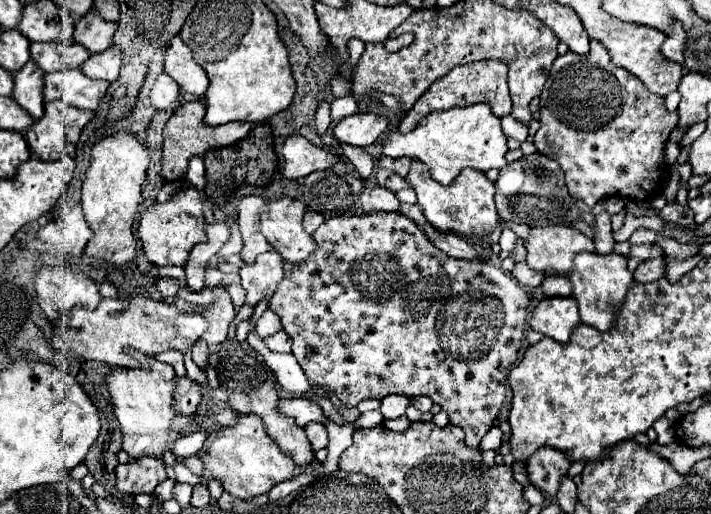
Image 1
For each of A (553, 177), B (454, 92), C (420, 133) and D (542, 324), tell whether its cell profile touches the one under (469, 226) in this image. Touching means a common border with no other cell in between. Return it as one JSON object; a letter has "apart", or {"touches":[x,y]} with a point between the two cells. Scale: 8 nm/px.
{"A":{"touches":[494,201]},"B":"apart","C":{"touches":[438,181]},"D":"apart"}

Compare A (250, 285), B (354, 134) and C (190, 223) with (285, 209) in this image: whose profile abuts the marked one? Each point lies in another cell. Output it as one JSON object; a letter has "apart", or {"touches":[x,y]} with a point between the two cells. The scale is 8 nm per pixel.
{"A":{"touches":[279,254]},"B":"apart","C":"apart"}

